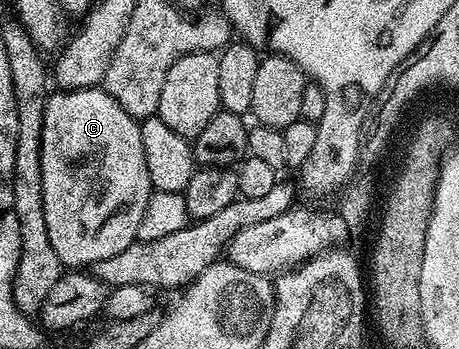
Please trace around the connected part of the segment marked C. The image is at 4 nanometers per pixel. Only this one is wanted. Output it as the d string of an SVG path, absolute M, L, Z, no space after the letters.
M103 87L79 88L78 90L56 90L49 95L44 111L42 126L42 202L46 210L46 230L50 230L50 243L54 246L54 254L58 254L61 265L72 270L84 270L89 266L100 264L103 260L122 254L131 244L137 243L139 227L142 226L143 215L146 214L154 189L150 182L150 170L146 170L146 150L142 148L141 121L135 120L122 106L104 91Z

